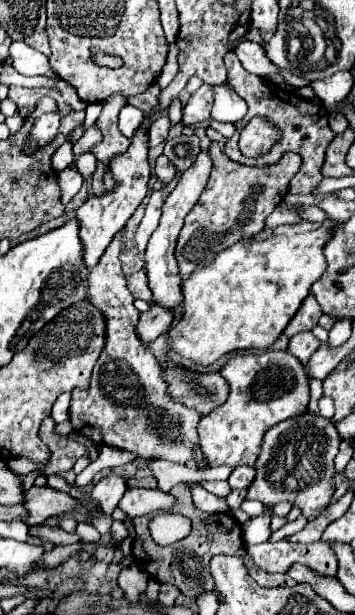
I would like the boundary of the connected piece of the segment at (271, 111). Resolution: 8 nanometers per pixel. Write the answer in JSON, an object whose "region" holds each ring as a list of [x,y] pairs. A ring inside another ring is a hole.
{"region":[[[230,51],[226,55],[226,67],[228,67],[228,79],[230,83],[234,85],[236,93],[248,103],[248,115],[236,123],[236,133],[228,139],[228,147],[226,147],[226,155],[230,159],[236,159],[238,163],[246,163],[246,165],[260,165],[260,167],[266,167],[266,163],[276,163],[280,159],[280,155],[284,151],[294,151],[302,157],[302,167],[300,171],[294,175],[294,179],[290,181],[290,193],[304,193],[304,195],[312,195],[316,191],[316,187],[322,183],[324,175],[322,175],[322,165],[326,161],[326,149],[328,145],[332,143],[332,139],[336,137],[336,133],[330,129],[328,125],[328,115],[326,111],[322,109],[322,105],[316,105],[308,99],[302,99],[290,91],[284,91],[282,87],[274,85],[274,83],[268,83],[264,79],[260,79],[258,75],[252,75],[248,73],[242,63],[238,61],[236,53]],[[254,117],[266,117],[270,123],[276,125],[276,129],[280,131],[280,139],[272,145],[272,149],[264,155],[260,155],[258,159],[248,159],[242,155],[240,147],[238,147],[238,139],[240,139],[240,131],[244,129],[244,125],[254,119]]]}

